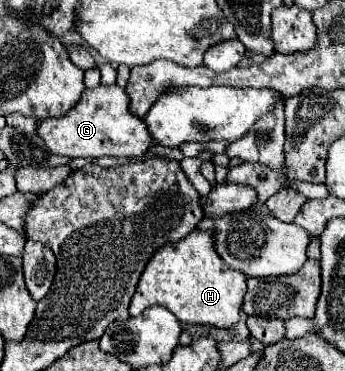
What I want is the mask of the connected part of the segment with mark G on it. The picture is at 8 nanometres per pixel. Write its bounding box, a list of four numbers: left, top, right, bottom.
[37,84,153,158]

